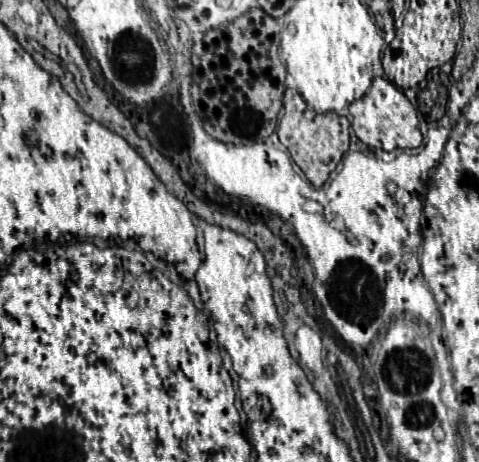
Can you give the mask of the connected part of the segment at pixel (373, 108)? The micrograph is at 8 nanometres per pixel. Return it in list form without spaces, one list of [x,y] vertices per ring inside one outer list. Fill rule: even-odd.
[[[376,78],[372,82],[372,88],[348,108],[352,118],[352,128],[356,136],[368,144],[370,148],[376,148],[376,140],[382,144],[386,152],[392,150],[406,150],[406,148],[418,148],[422,144],[422,134],[418,130],[418,116],[414,106],[408,102],[408,98],[386,78]]]

